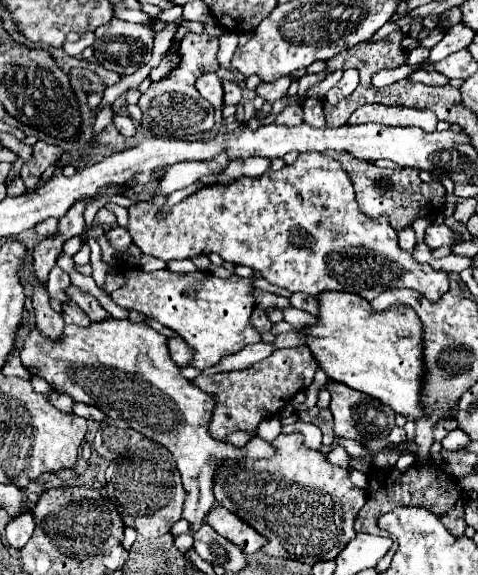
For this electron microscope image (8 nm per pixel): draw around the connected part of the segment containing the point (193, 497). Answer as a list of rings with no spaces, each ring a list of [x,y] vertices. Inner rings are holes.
[[[107,318],[101,322],[91,322],[89,328],[73,328],[71,324],[65,326],[65,332],[61,340],[49,340],[41,336],[39,328],[31,328],[29,336],[23,344],[23,350],[19,354],[21,364],[31,370],[31,374],[37,374],[45,378],[53,388],[67,392],[75,402],[83,402],[89,406],[97,406],[103,414],[111,418],[123,418],[127,424],[143,434],[145,438],[155,440],[157,444],[163,444],[177,462],[177,468],[183,478],[183,488],[185,488],[185,504],[183,504],[183,518],[191,524],[191,532],[185,536],[175,536],[173,546],[187,556],[187,552],[193,548],[193,538],[191,534],[201,528],[203,518],[207,510],[213,506],[213,476],[215,470],[221,466],[223,460],[227,458],[241,458],[241,456],[251,456],[251,458],[269,458],[275,454],[269,442],[263,440],[251,440],[249,446],[245,448],[235,448],[231,444],[225,444],[221,440],[213,440],[207,432],[215,400],[211,394],[205,394],[203,390],[195,388],[189,380],[185,380],[179,374],[179,366],[169,358],[167,350],[167,338],[147,324],[135,324],[131,320],[115,320]]]

